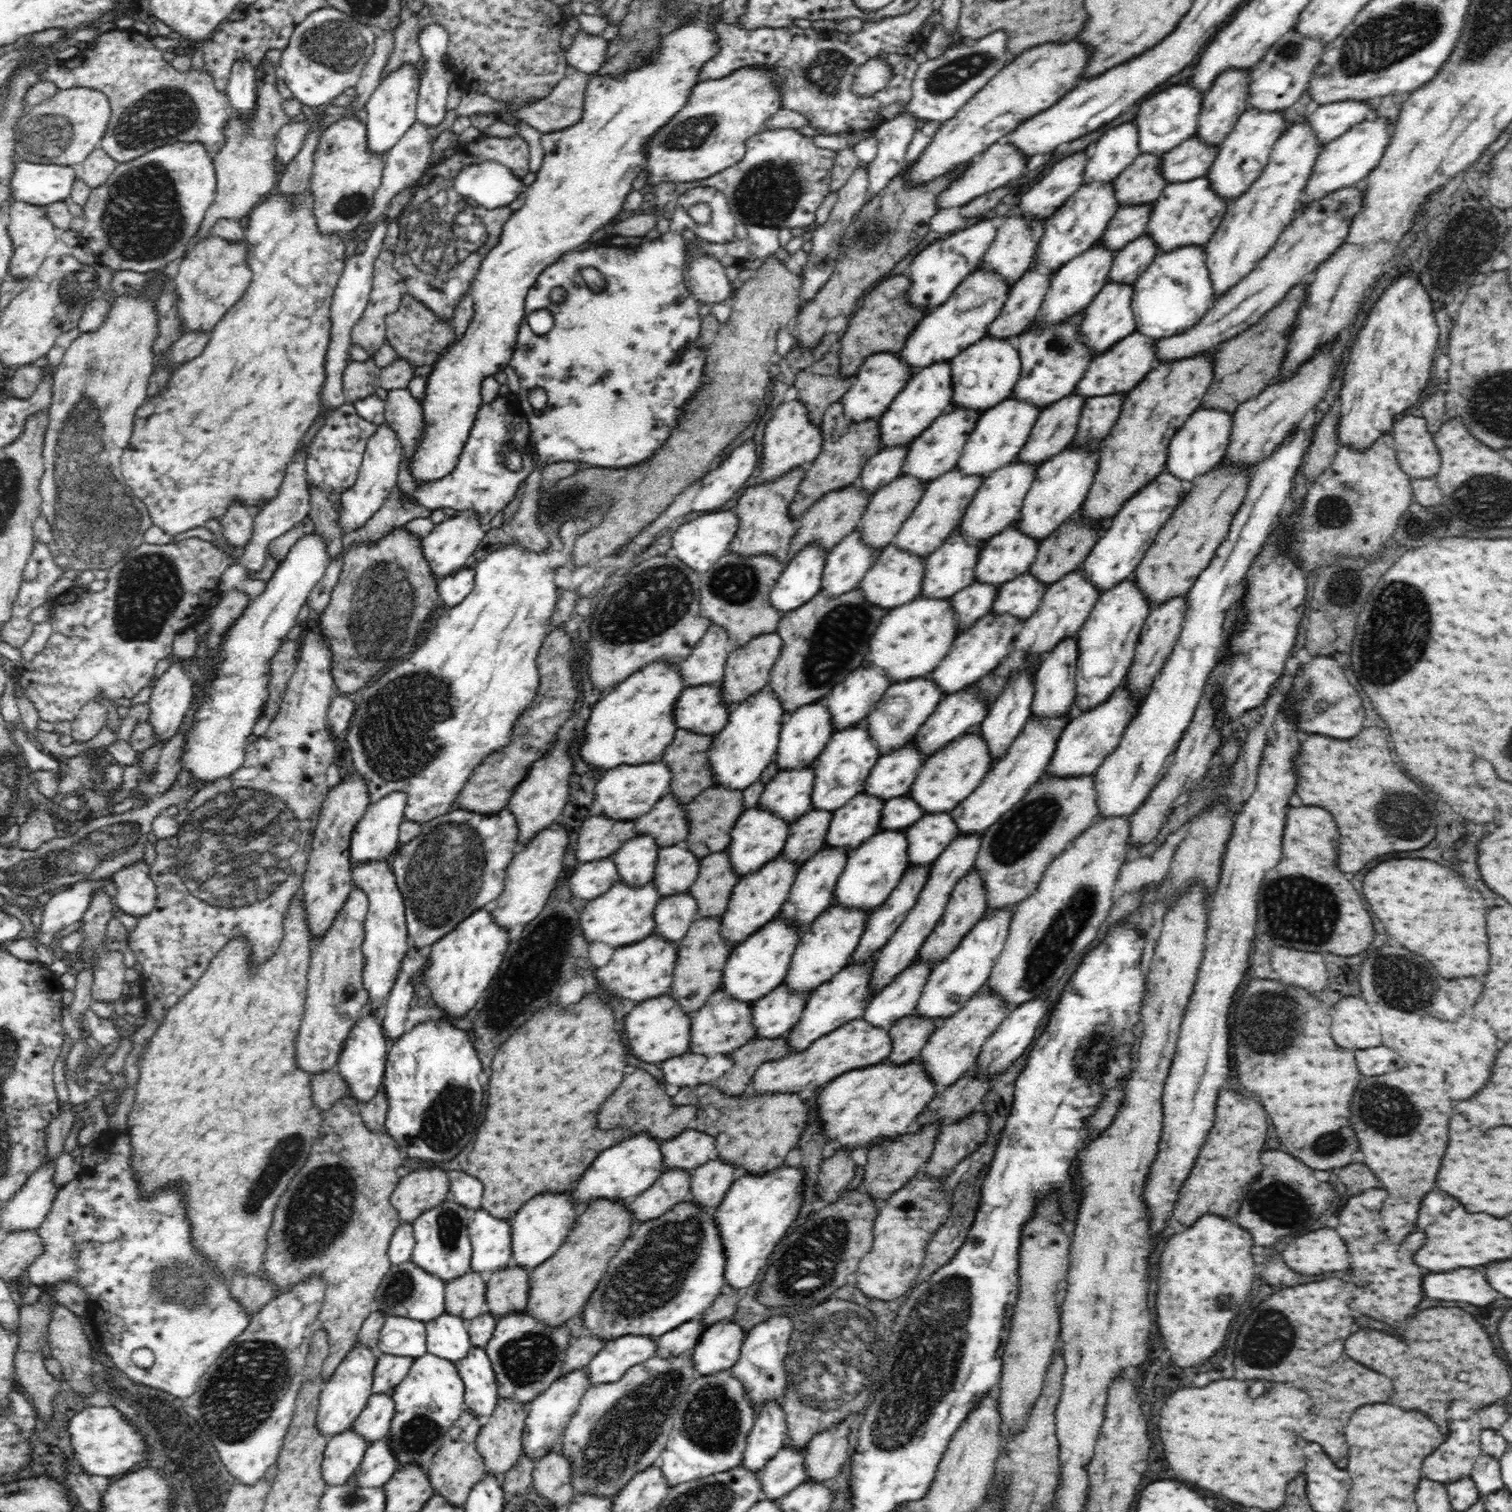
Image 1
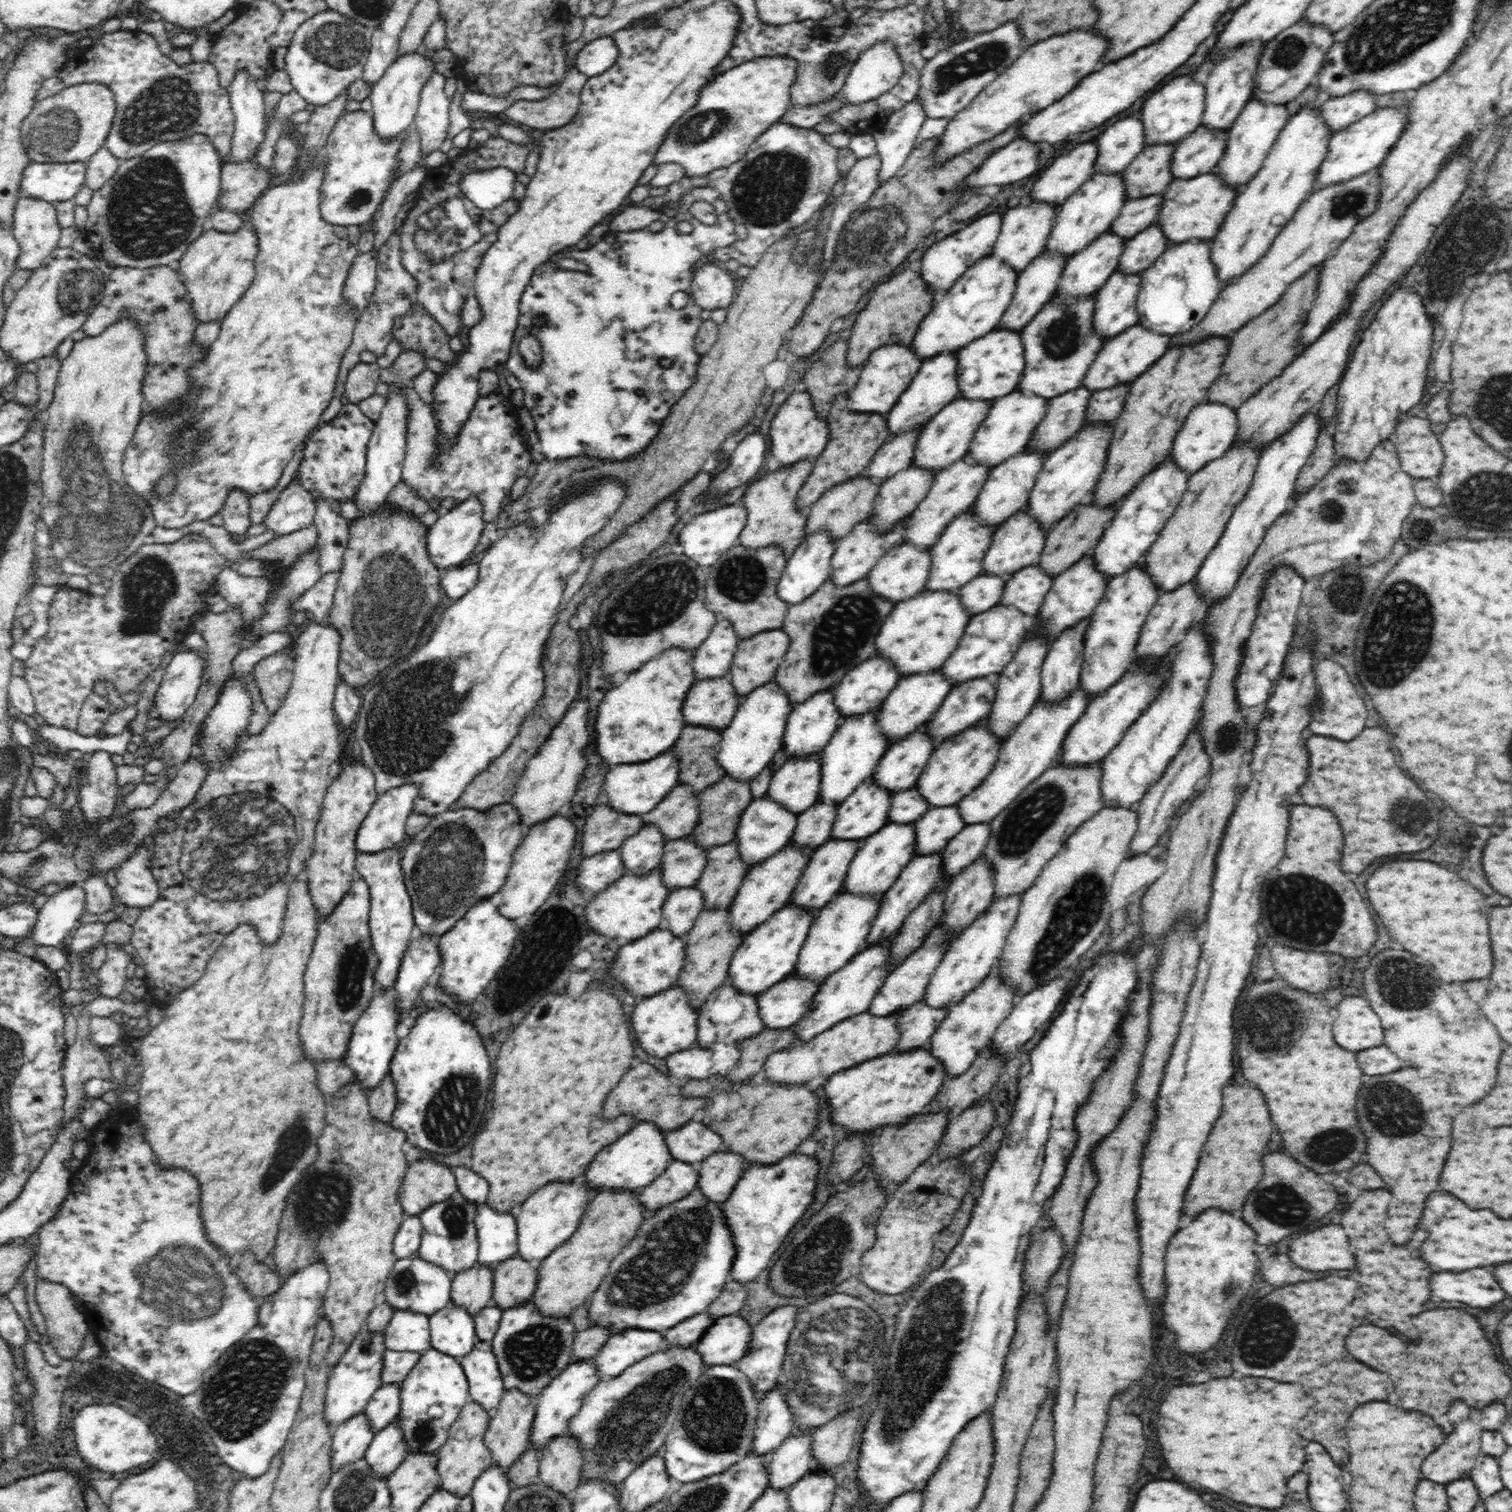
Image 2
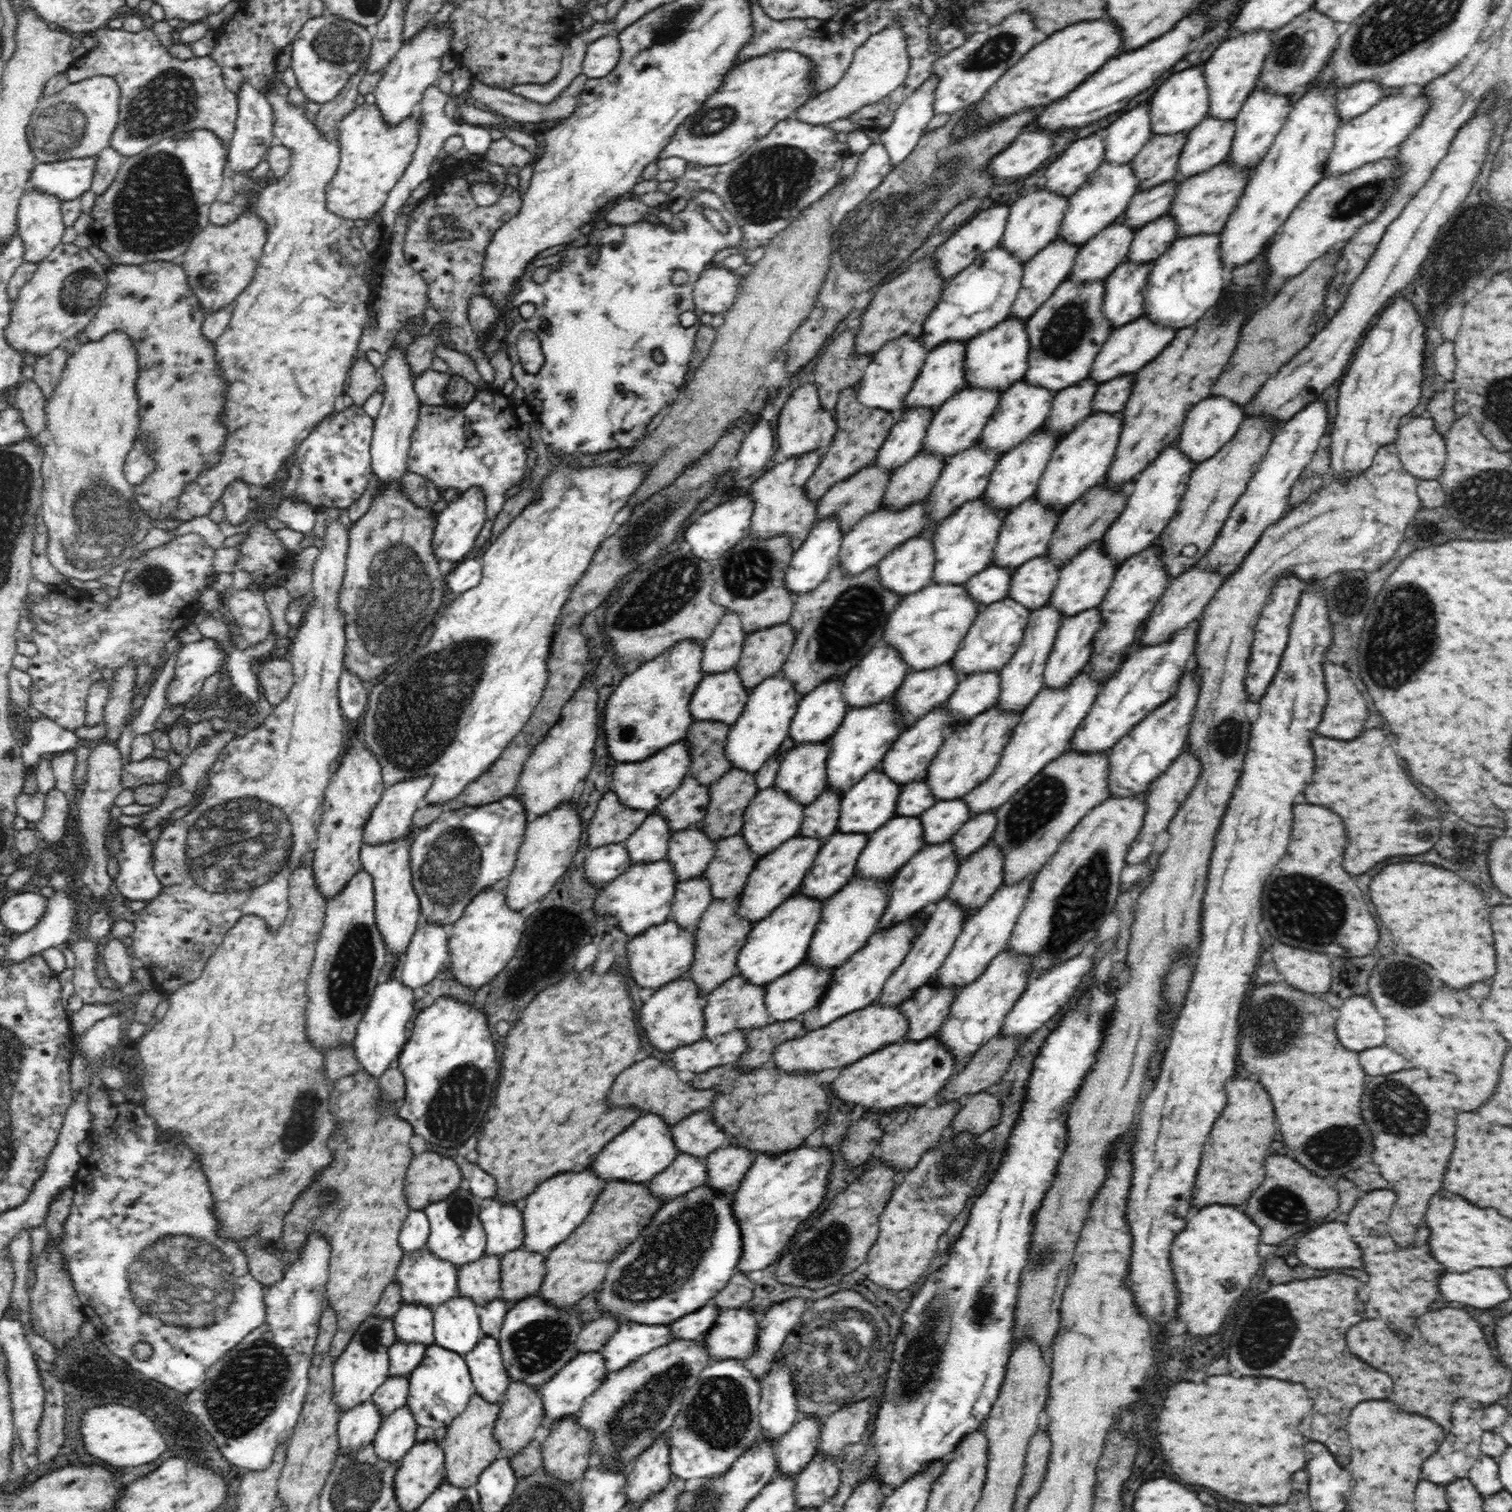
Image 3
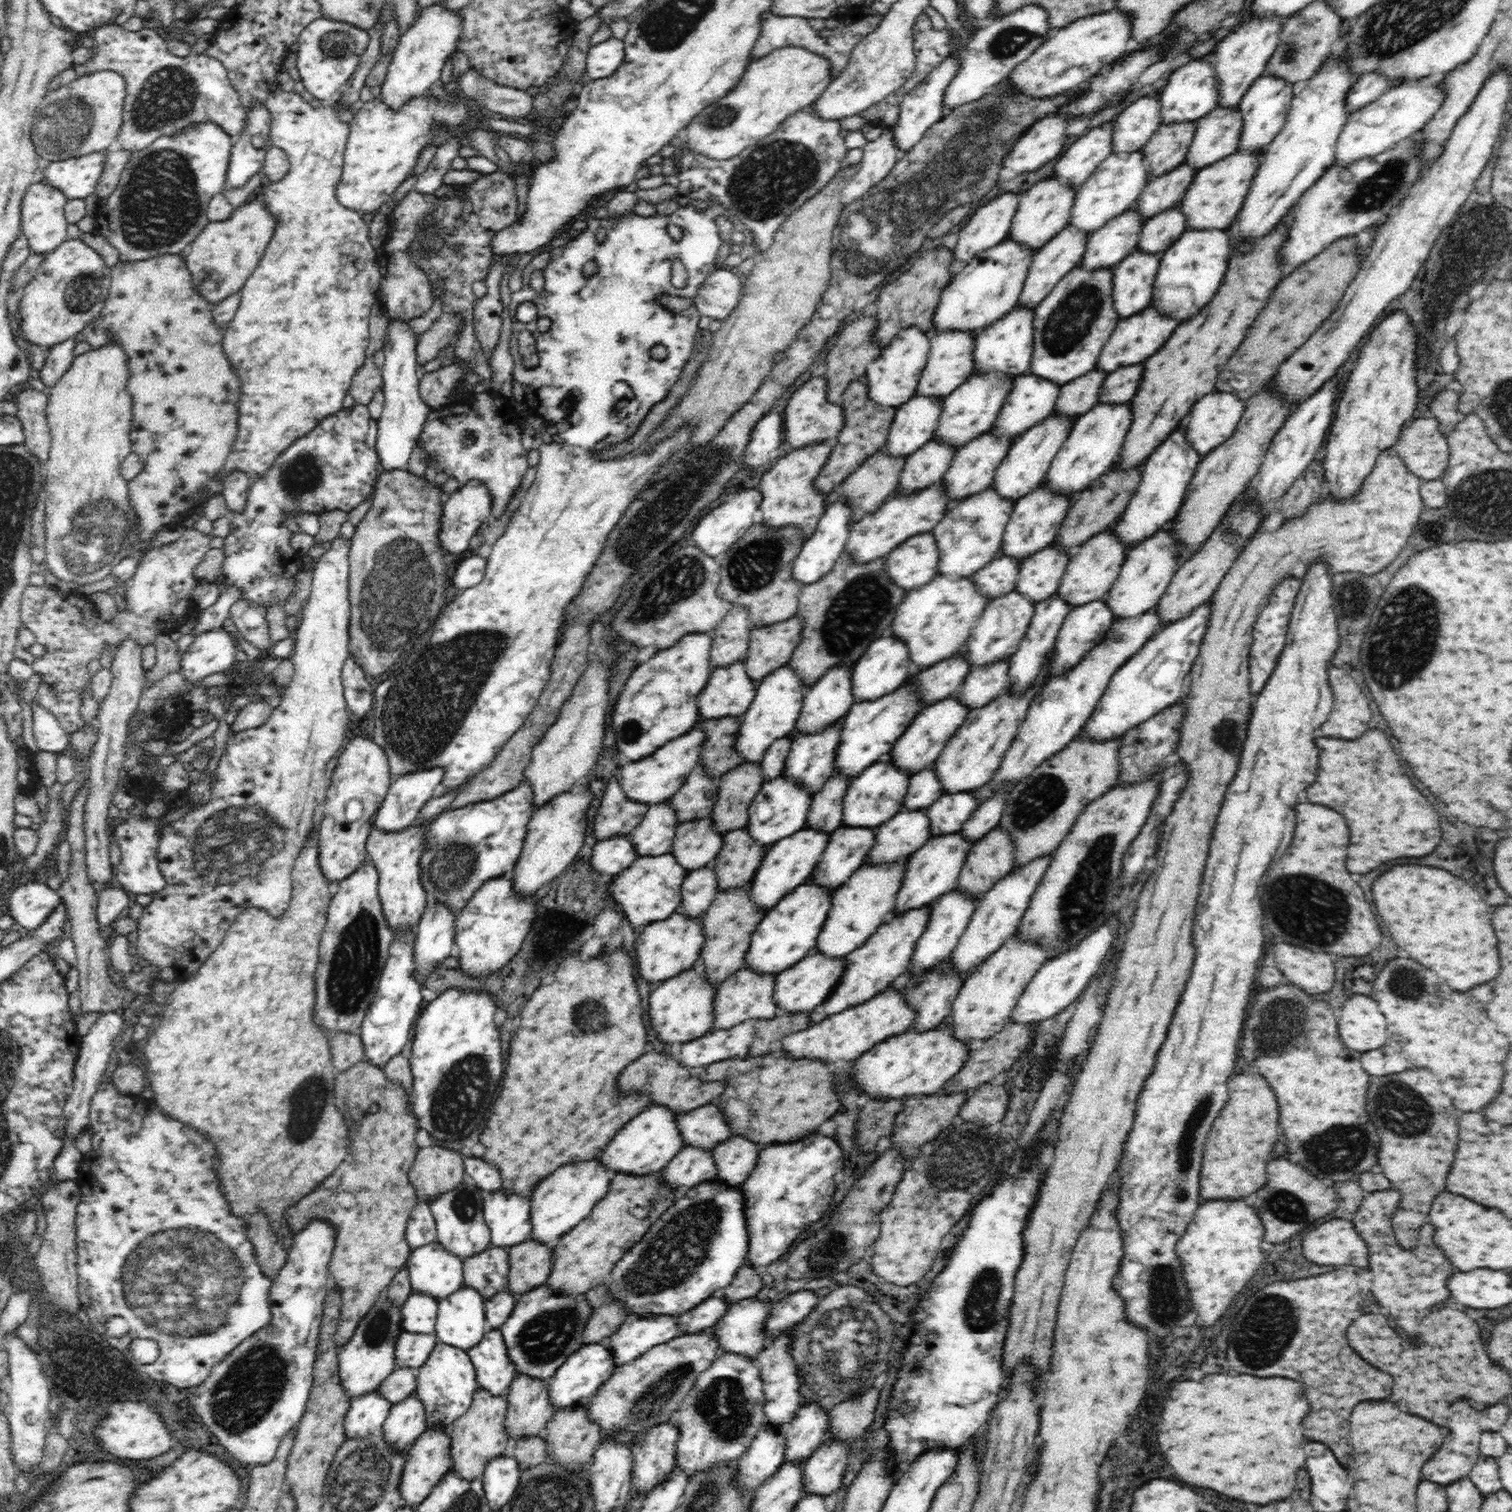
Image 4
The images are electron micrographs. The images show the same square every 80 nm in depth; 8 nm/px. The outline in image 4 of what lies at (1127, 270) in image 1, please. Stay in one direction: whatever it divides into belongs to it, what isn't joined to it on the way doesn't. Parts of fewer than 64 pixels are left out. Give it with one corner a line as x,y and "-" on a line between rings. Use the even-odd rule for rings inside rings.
1179,205
1168,208
1146,220
1136,249
1146,254
1162,255
1186,230
1186,217

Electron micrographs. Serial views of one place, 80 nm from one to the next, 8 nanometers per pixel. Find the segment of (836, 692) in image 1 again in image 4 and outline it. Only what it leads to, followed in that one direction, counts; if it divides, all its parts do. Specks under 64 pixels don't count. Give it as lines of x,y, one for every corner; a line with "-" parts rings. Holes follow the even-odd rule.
895,636
874,640
853,666
851,674
851,693
853,696
856,696
858,700
876,700
894,692
907,679
917,675
920,669
914,666
908,651
905,642
898,640

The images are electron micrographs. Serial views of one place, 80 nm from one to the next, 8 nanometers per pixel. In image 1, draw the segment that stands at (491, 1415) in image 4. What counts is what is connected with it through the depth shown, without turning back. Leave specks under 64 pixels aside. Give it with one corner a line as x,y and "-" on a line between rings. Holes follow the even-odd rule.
471,1407
465,1408
451,1430
448,1430
444,1443
427,1466
427,1470
431,1474
432,1485
435,1487
435,1493
445,1496
455,1506
466,1504
466,1500
469,1498
474,1486
486,1476
487,1460
484,1460
478,1444
483,1422
484,1420
478,1418
478,1415
475,1414
474,1410
471,1410

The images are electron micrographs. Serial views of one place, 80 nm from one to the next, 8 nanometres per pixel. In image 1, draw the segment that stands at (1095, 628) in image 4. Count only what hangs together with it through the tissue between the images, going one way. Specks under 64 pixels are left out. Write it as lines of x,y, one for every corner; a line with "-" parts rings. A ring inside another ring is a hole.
1077,635
1064,638
1062,642
1054,646
1054,650
1044,654
1043,660
1034,672
1035,691
1031,704
1031,716
1053,717
1063,715
1071,709
1075,702
1077,658

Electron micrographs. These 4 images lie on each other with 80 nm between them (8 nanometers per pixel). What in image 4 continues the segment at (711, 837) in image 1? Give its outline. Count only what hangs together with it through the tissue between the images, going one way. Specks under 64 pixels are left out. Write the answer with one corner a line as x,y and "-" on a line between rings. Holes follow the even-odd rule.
743,762
717,780
718,794
711,810
713,829
722,835
747,826
748,807
760,792
763,770
760,762

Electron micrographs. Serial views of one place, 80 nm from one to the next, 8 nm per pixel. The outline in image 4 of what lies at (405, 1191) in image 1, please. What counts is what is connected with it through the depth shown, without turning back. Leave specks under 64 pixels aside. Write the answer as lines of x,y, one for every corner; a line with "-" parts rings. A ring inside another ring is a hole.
432,1145
432,1148
422,1148
416,1153
414,1164
407,1175
415,1187
417,1198
431,1202
440,1194
456,1188
464,1173
461,1154

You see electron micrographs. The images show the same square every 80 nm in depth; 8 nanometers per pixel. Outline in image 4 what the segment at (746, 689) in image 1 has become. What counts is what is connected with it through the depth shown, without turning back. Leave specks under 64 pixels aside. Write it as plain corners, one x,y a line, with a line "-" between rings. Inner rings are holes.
798,614
788,620
770,624
770,626
760,626
752,629
747,656
744,658
747,674
752,679
761,681
765,676
776,670
776,668
789,663
796,646
800,644
802,634
803,619
800,619
800,615

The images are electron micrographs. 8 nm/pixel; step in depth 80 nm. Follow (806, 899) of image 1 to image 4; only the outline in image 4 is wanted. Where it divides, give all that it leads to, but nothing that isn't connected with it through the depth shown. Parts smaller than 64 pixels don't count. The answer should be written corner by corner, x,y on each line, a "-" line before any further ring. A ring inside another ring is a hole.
840,826
838,830
831,831
828,844
808,881
814,880
821,886
827,886
832,892
842,886
853,872
864,865
865,856
874,844
876,831
877,827
866,828
865,826

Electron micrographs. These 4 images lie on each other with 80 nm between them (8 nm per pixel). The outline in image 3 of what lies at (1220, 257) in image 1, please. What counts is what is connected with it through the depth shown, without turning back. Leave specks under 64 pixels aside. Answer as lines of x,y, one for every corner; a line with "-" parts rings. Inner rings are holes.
1324,84
1292,104
1284,127
1276,135
1268,154
1252,170
1239,204
1219,232
1222,262
1227,263
1228,268
1246,264
1267,249
1292,210
1313,186
1325,178
1324,168
1333,152
1336,133
1343,125
1336,114
1335,98
1336,84
-
1326,88
1330,88
1328,96
1324,94

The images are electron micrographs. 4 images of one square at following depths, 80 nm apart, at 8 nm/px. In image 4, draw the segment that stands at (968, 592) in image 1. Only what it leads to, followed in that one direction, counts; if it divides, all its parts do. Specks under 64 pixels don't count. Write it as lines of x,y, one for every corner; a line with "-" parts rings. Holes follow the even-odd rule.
998,554
992,562
978,569
972,578
978,584
978,589
992,600
1015,590
1021,562
1022,559

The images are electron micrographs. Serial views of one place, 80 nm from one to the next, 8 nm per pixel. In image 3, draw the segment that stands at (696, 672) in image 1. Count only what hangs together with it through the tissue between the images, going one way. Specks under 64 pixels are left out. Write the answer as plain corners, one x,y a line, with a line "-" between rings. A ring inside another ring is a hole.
728,612
710,636
704,641
702,669
707,674
716,674
718,671
728,671
736,668
740,655
742,654
742,645
744,644
747,633
743,631
740,615

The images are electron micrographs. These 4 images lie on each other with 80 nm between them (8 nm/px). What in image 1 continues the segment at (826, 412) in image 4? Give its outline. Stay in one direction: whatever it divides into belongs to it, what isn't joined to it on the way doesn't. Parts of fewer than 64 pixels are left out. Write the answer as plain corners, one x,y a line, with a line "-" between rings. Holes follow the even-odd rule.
794,399
787,403
781,403
772,410
773,415
766,422
764,438
762,442
762,458
759,467
762,482
776,480
778,476
787,474
793,468
806,468
819,456
823,448
823,433
820,424
812,422
806,403
802,399

